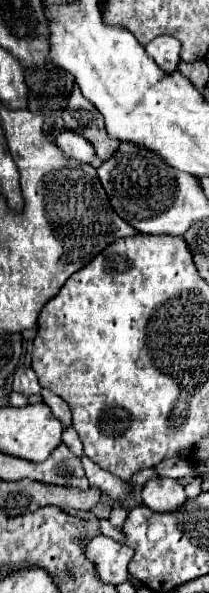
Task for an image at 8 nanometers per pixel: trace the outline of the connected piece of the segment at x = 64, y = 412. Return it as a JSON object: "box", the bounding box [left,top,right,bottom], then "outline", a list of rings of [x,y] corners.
{"box":[42,389,72,429],"outline":[[[42,389],[42,397],[44,397],[44,403],[52,409],[52,413],[56,415],[56,419],[64,425],[64,429],[68,429],[72,425],[72,413],[70,413],[70,407],[58,397],[54,395],[52,391],[48,389]]]}

